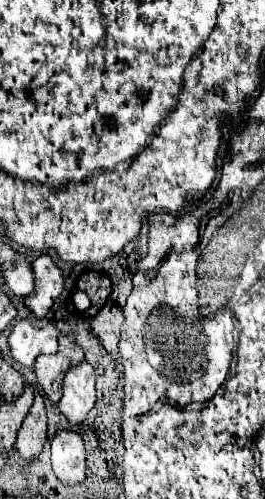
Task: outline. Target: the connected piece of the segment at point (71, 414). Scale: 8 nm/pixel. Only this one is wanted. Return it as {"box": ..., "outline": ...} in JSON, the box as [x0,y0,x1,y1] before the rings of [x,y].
{"box":[58,360,96,424],"outline":[[[86,360],[78,368],[70,368],[64,376],[58,408],[72,424],[80,424],[96,402],[94,378],[94,368]]]}

